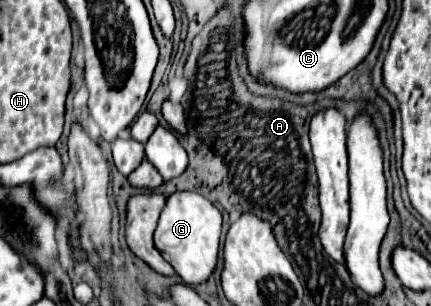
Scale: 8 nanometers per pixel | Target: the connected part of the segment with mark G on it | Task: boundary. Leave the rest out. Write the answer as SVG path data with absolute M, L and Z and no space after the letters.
M174 192L168 196L166 206L162 210L154 244L158 252L168 260L178 276L186 284L202 284L206 282L218 264L218 250L220 250L220 232L222 232L222 214L220 210L196 192Z

